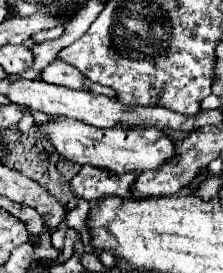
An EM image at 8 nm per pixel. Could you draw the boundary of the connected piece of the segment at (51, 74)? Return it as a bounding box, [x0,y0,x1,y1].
[42,61,90,91]

